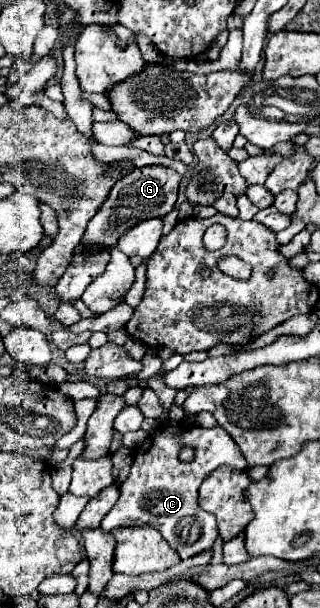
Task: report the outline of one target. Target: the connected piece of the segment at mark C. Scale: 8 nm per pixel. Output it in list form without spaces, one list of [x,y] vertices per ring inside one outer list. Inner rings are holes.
[[[174,422],[160,426],[136,452],[130,476],[124,484],[120,484],[120,500],[104,516],[100,528],[104,532],[112,532],[124,526],[152,526],[180,554],[182,560],[210,550],[218,536],[218,526],[212,514],[198,508],[198,488],[202,480],[220,464],[236,464],[238,470],[244,470],[244,456],[238,450],[238,444],[220,426],[212,430],[204,430],[200,426],[186,426],[186,430],[182,430],[182,424]],[[182,446],[194,448],[194,460],[190,464],[178,460]]]

